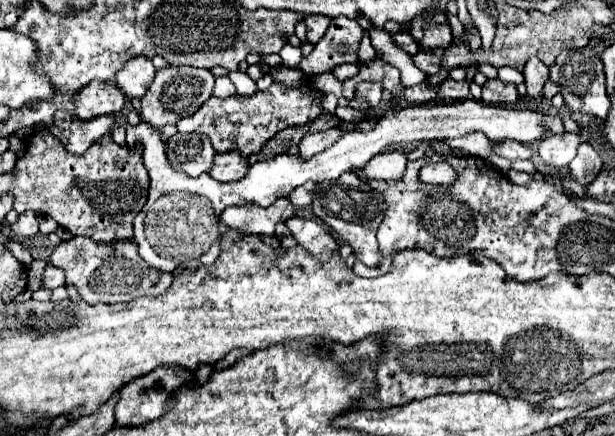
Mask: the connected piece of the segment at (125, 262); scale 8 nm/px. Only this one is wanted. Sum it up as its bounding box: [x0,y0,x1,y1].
[50,236,172,304]

